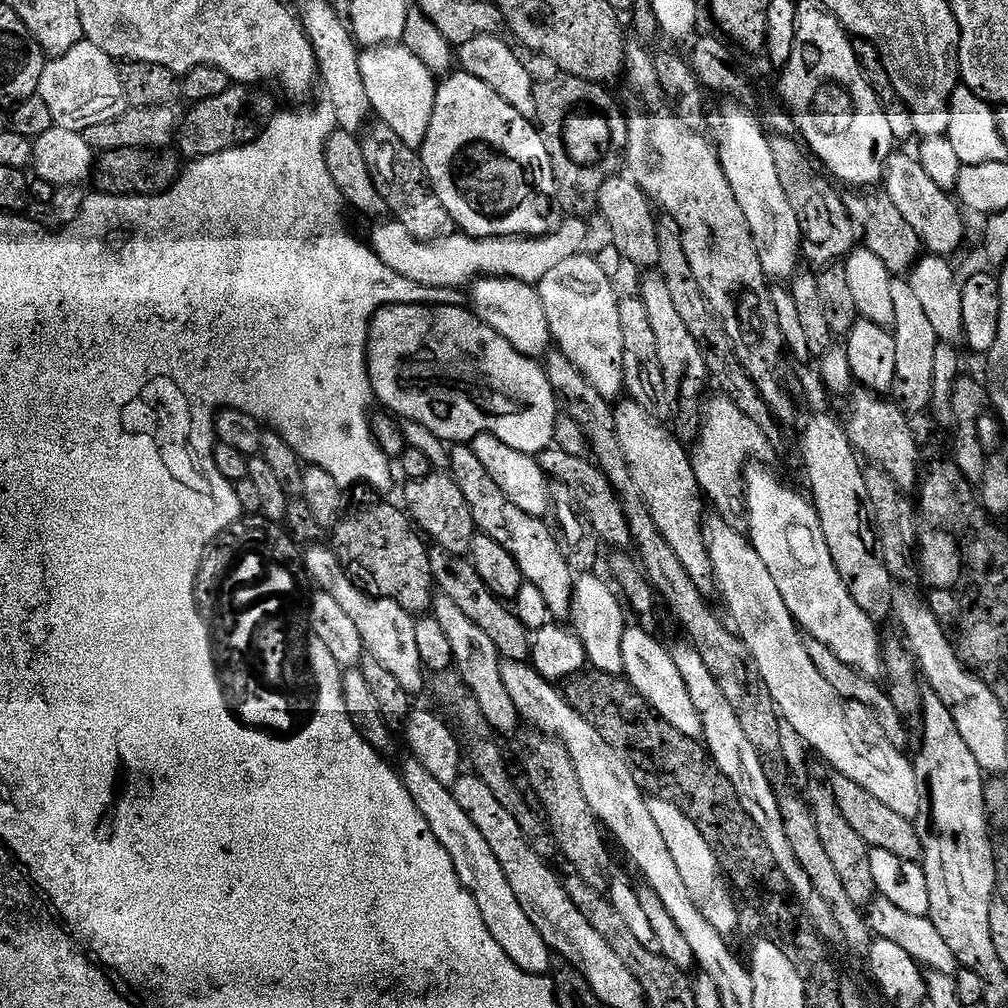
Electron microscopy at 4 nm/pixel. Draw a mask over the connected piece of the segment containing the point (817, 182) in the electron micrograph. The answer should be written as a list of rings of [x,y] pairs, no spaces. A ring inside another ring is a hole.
[[[776,134],[771,137],[770,143],[782,190],[786,190],[786,198],[790,198],[794,214],[800,216],[803,259],[816,264],[812,266],[827,266],[843,261],[848,253],[857,247],[858,230],[852,225],[843,195],[832,189],[833,181],[827,175],[824,177],[816,173],[817,165],[813,157],[792,139],[793,137],[788,134]]]

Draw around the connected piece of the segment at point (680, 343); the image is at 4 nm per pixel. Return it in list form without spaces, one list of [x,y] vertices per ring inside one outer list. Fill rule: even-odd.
[[[648,274],[640,284],[638,299],[646,306],[646,315],[650,317],[650,326],[654,329],[654,339],[658,345],[658,362],[662,366],[662,378],[669,390],[680,388],[680,393],[675,393],[674,400],[678,405],[678,412],[684,416],[692,416],[701,411],[702,399],[700,395],[704,387],[709,387],[706,362],[702,358],[702,350],[698,350],[698,342],[690,335],[690,330],[682,323],[682,318],[674,307],[670,298],[670,290],[659,274]]]

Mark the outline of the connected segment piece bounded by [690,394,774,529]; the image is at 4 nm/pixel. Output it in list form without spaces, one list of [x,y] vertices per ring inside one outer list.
[[[716,394],[712,401],[702,408],[704,421],[696,436],[696,445],[690,448],[694,474],[700,491],[707,503],[713,504],[715,515],[720,516],[732,528],[739,529],[746,520],[746,493],[744,490],[744,469],[749,461],[768,462],[772,456],[773,441],[758,426],[750,422],[742,410],[729,397]]]

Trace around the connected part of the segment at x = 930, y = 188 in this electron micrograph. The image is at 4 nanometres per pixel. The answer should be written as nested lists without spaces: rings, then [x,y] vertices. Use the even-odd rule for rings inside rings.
[[[900,150],[893,151],[884,166],[882,188],[890,202],[898,206],[902,218],[910,222],[914,234],[918,234],[921,245],[931,255],[952,258],[964,240],[964,220],[960,217],[962,208],[949,193],[941,190],[938,182],[934,182],[934,178],[926,174],[926,170],[922,170],[919,159],[915,155],[907,156]]]

